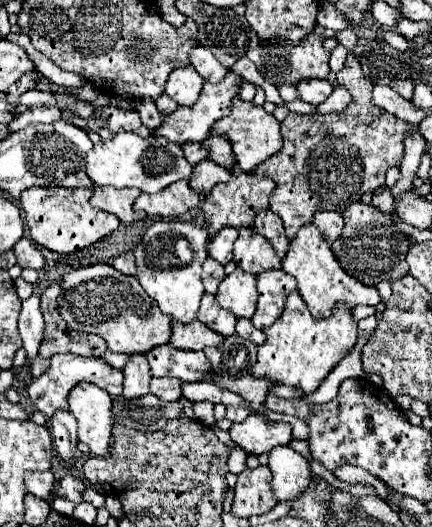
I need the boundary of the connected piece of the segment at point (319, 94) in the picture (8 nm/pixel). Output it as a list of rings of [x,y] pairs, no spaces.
[[[307,79],[307,81],[299,83],[297,91],[299,91],[299,97],[303,101],[319,105],[319,103],[323,103],[331,95],[333,85],[327,79]]]

